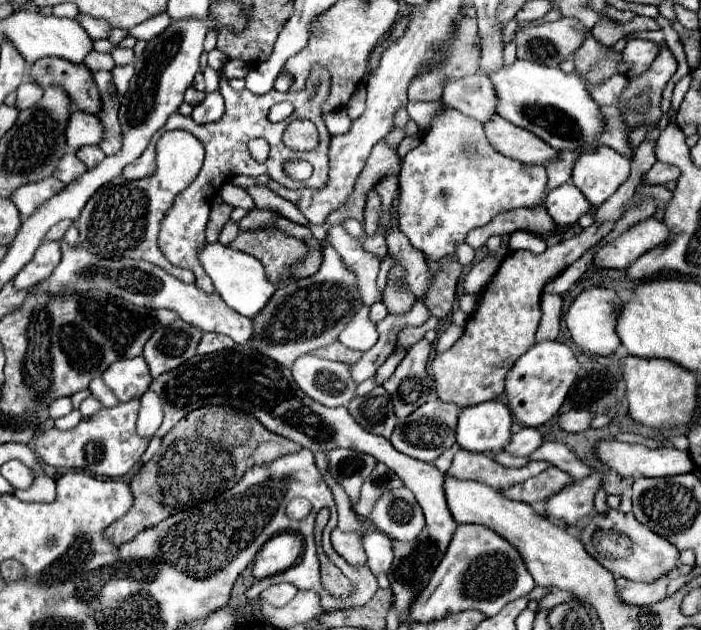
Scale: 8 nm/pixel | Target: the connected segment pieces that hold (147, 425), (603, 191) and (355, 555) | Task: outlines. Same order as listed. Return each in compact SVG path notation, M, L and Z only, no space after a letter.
M147 391L141 397L141 409L139 409L139 417L137 417L137 433L141 437L153 437L155 431L159 429L161 421L163 421L161 399L153 391Z
M597 147L595 151L591 151L591 153L587 151L577 157L577 161L573 163L571 181L589 199L591 205L601 205L605 199L609 199L617 191L617 187L627 177L629 177L629 159L611 147Z
M333 531L331 533L331 543L333 549L347 561L353 565L361 565L365 563L365 553L361 549L359 543L359 533L345 533L345 531Z

